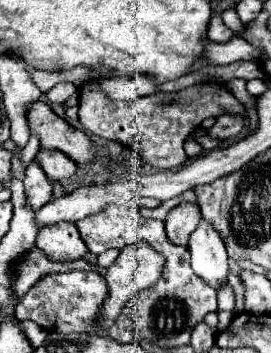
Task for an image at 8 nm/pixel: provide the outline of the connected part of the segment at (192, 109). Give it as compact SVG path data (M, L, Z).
M214 81L214 93L206 85L192 85L178 93L154 93L136 101L110 101L96 83L84 85L79 92L79 122L85 130L134 147L142 161L156 169L180 169L186 165L188 157L184 153L184 141L200 127L206 117L218 115L242 115L246 117L246 107L228 91L224 83Z

